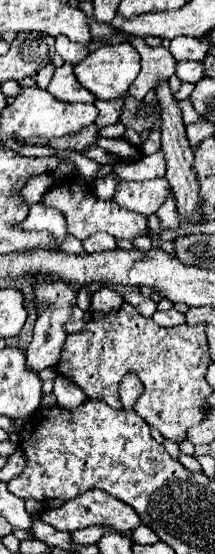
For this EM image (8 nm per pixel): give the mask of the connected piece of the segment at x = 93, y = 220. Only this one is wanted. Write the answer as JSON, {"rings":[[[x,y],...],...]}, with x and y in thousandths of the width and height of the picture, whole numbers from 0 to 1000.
{"rings":[[[349,325],[274,332],[256,339],[228,339],[219,350],[200,354],[200,365],[209,365],[209,372],[237,372],[237,375],[293,383],[293,390],[312,394],[321,422],[340,422],[367,433],[395,433],[405,426],[423,426],[442,419],[498,419],[544,433],[600,433],[609,437],[619,430],[665,426],[684,415],[684,394],[665,386],[553,375],[553,368],[535,368],[526,361],[470,361],[405,336],[377,336]]]}

